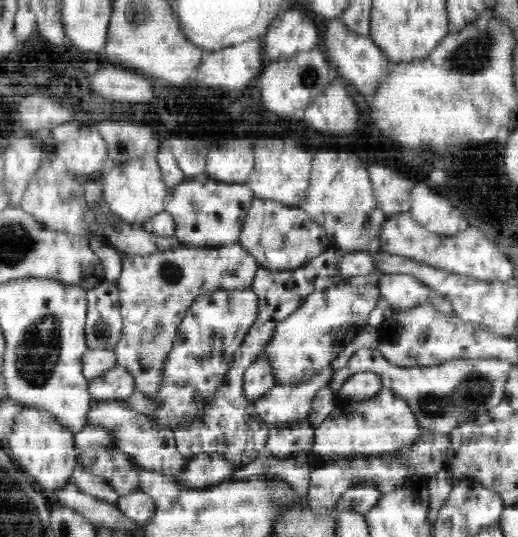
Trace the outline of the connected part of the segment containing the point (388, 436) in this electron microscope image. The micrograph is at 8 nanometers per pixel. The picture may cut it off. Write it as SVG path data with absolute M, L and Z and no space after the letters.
M383 385L377 396L369 400L338 404L315 431L312 453L324 457L328 462L359 456L380 458L415 445L422 436L421 432L407 400Z

